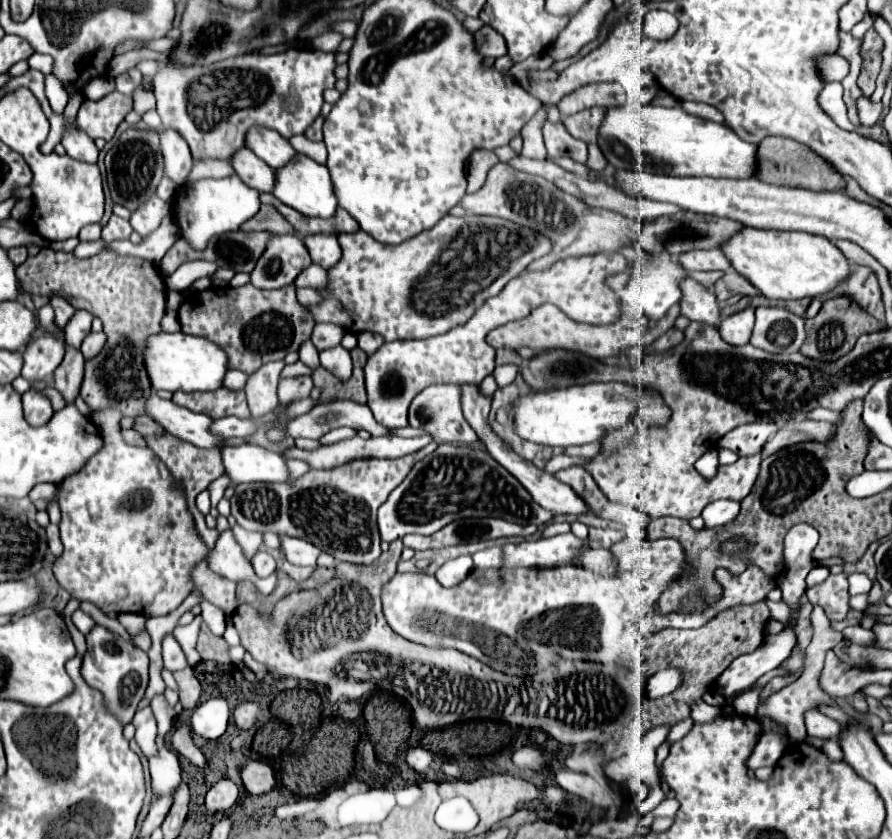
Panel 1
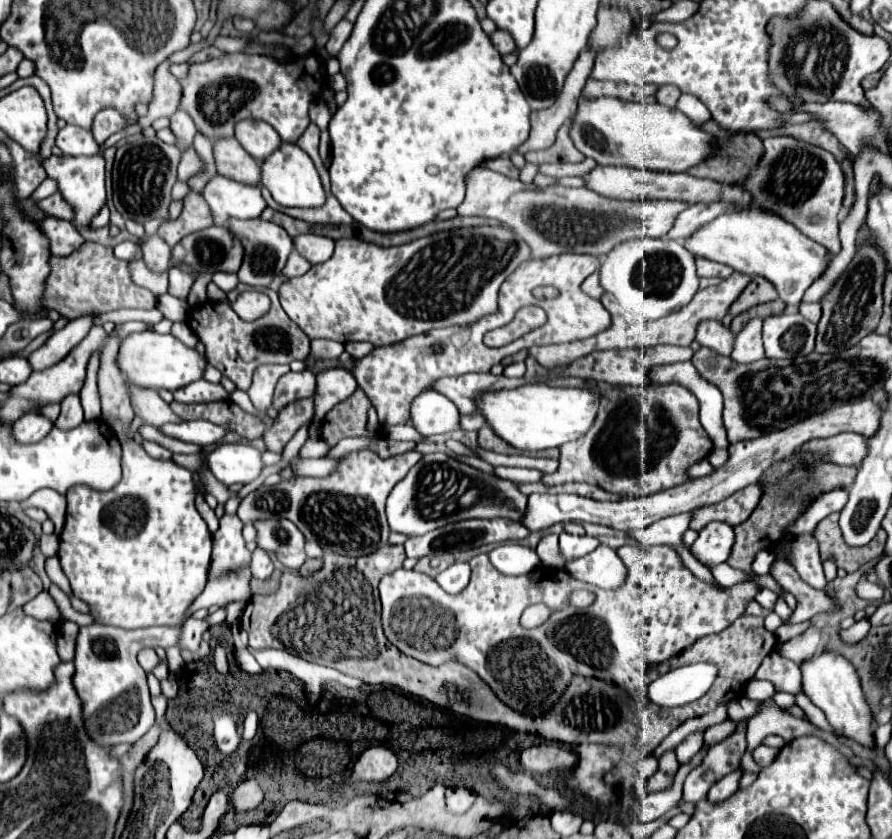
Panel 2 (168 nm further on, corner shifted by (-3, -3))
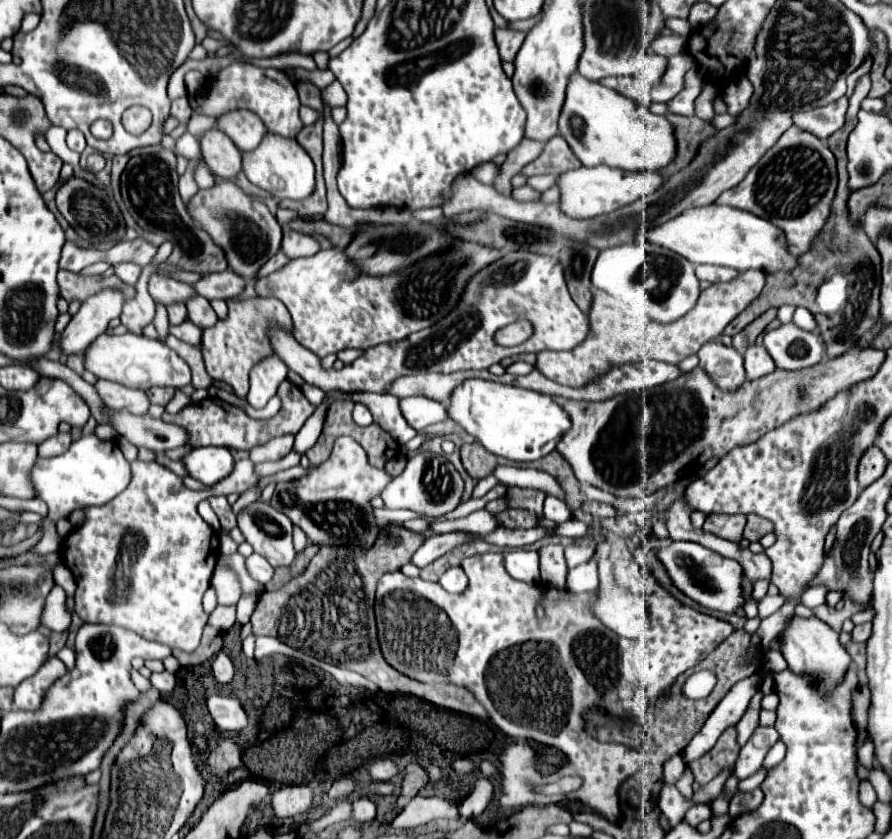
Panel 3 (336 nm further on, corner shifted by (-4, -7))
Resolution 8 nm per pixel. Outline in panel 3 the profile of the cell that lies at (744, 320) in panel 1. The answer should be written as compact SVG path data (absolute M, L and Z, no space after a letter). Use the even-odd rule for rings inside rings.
M754 343L754 345L748 345L746 347L746 351L744 351L746 379L756 379L756 377L768 375L768 373L772 373L774 367L776 365L774 365L772 357L768 355L768 351L764 349L764 345Z

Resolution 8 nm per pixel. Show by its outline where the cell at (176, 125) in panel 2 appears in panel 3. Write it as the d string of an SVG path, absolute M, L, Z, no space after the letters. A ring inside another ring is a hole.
M180 97L176 101L172 101L172 109L170 109L170 115L176 117L182 125L188 123L188 119L192 117L192 107L188 103L188 97Z

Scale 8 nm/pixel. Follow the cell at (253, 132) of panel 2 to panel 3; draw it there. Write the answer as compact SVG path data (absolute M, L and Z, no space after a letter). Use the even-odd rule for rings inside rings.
M238 109L236 113L228 113L228 117L222 117L218 121L218 129L224 131L244 153L254 151L268 133L260 117L244 109Z

